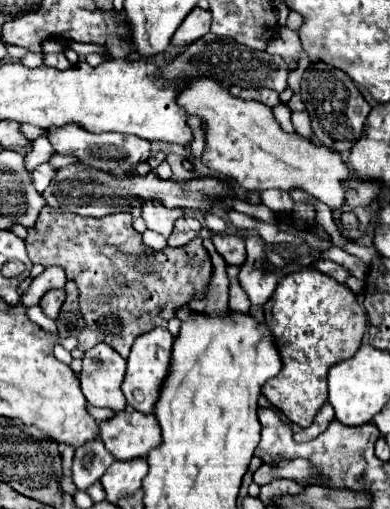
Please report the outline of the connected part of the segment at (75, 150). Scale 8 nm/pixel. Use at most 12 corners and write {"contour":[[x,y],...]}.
{"contour":[[78,124],[50,128],[58,154],[126,176],[150,158],[132,134],[90,134]]}

